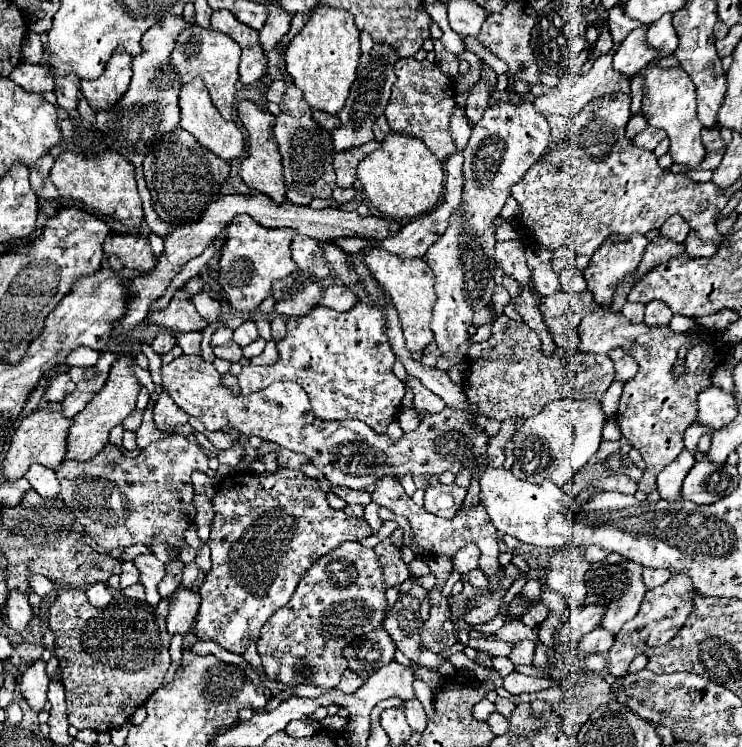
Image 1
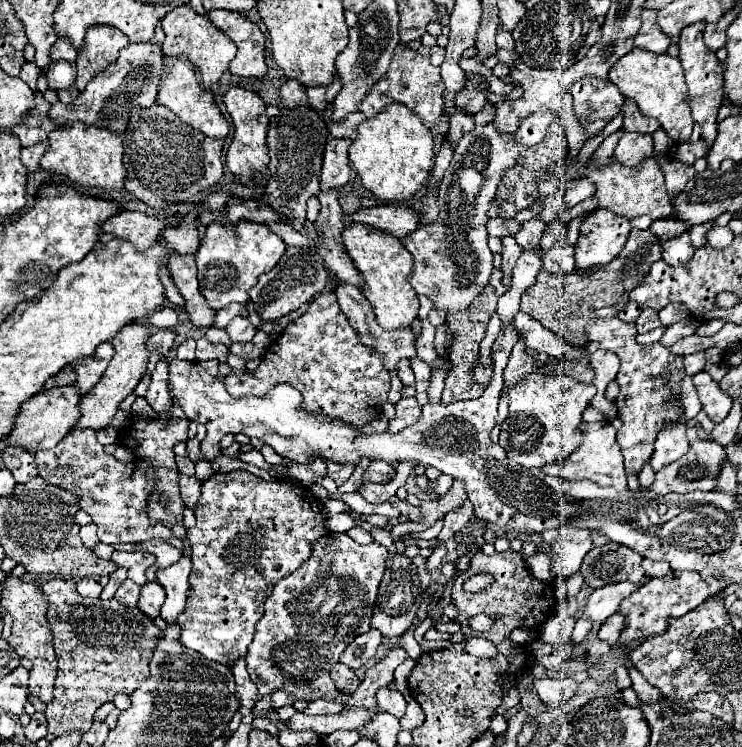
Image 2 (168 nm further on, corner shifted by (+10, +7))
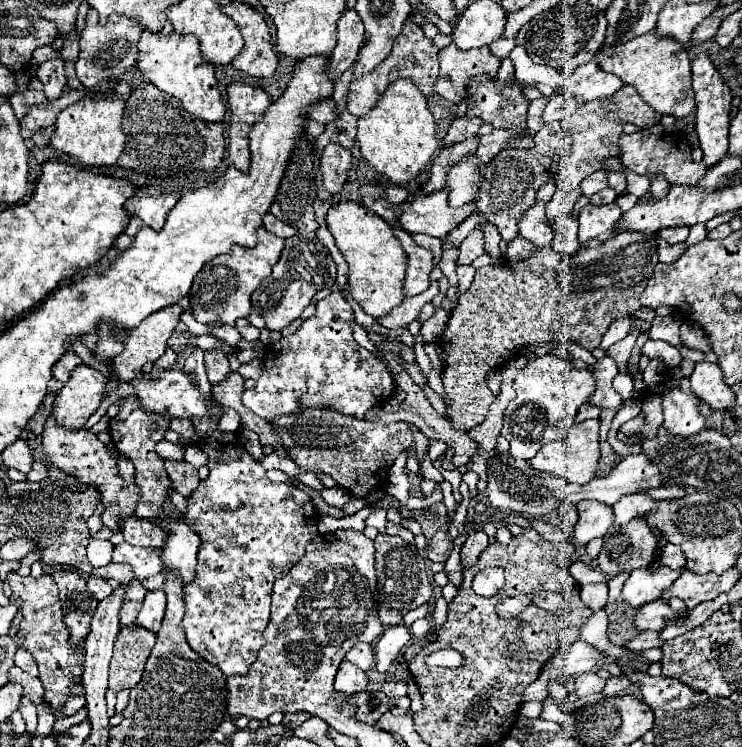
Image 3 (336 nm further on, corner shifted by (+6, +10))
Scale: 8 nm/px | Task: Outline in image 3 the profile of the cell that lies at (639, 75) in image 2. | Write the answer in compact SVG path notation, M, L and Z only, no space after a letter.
M654 32L636 36L626 44L618 46L614 52L600 52L598 66L604 72L616 74L624 84L630 84L638 90L642 100L652 106L660 114L670 114L674 118L686 118L694 108L694 92L692 92L692 72L690 58L686 46L670 40L670 36L656 36Z

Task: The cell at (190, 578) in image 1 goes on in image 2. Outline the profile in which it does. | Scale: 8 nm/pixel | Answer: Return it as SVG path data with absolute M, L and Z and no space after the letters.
M150 539L150 541L142 541L142 543L118 543L112 546L118 551L146 551L146 553L152 553L156 557L154 567L150 567L150 571L148 571L148 575L152 575L152 577L156 577L158 569L176 563L184 555L180 549L172 547L164 539Z

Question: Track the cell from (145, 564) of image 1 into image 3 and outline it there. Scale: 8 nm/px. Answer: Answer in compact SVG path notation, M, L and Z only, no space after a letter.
M122 542L122 544L114 546L112 560L130 564L138 580L144 580L148 576L162 572L160 548L144 548L144 546L132 546L132 544Z

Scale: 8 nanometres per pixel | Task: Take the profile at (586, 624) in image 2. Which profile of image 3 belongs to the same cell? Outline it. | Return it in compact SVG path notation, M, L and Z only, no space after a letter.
M621 572L608 582L608 604L612 604L620 595L625 581L628 579L630 572Z

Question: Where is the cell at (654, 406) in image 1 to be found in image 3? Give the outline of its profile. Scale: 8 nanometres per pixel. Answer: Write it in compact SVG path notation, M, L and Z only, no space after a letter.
M632 330L624 340L620 340L618 344L614 344L612 348L608 348L608 356L618 362L620 372L628 372L626 362L628 362L628 358L630 358L630 352L632 352L632 348L634 348L636 338L638 338L638 330Z

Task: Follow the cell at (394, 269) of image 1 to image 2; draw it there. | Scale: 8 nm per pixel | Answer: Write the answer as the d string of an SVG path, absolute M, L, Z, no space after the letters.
M358 223L344 227L342 241L346 245L346 253L350 255L358 271L364 275L366 281L364 297L374 307L378 323L388 331L410 327L414 319L418 319L418 307L420 307L418 293L414 291L414 287L410 287L410 271L414 267L412 263L414 257L406 251L406 247L402 247L398 239Z

